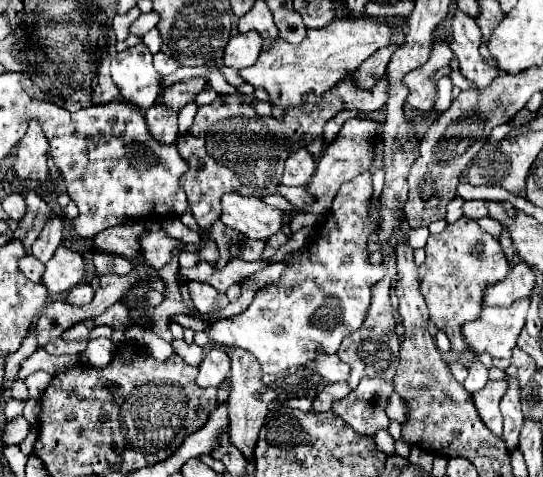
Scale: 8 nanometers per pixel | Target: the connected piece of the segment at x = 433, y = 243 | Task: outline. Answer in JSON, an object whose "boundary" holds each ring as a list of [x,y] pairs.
{"boundary":[[[461,217],[459,221],[447,225],[441,233],[431,235],[427,241],[427,259],[425,259],[425,277],[421,279],[421,293],[427,301],[429,315],[435,325],[447,333],[451,341],[451,351],[467,353],[467,343],[463,343],[461,327],[463,323],[475,321],[483,309],[483,291],[491,283],[505,279],[511,265],[503,255],[497,239],[485,233],[477,221]]]}

